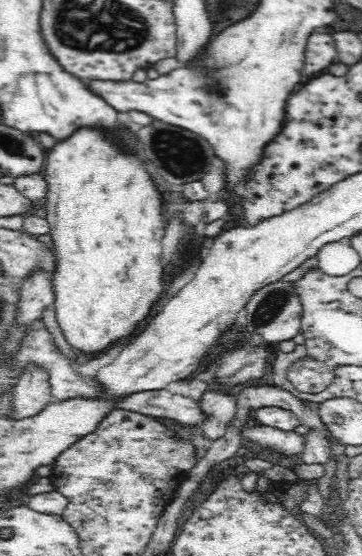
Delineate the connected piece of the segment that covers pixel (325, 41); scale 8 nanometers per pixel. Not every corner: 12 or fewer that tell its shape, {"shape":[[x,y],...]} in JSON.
{"shape":[[313,33],[307,42],[301,76],[333,64],[335,41],[327,33]]}

